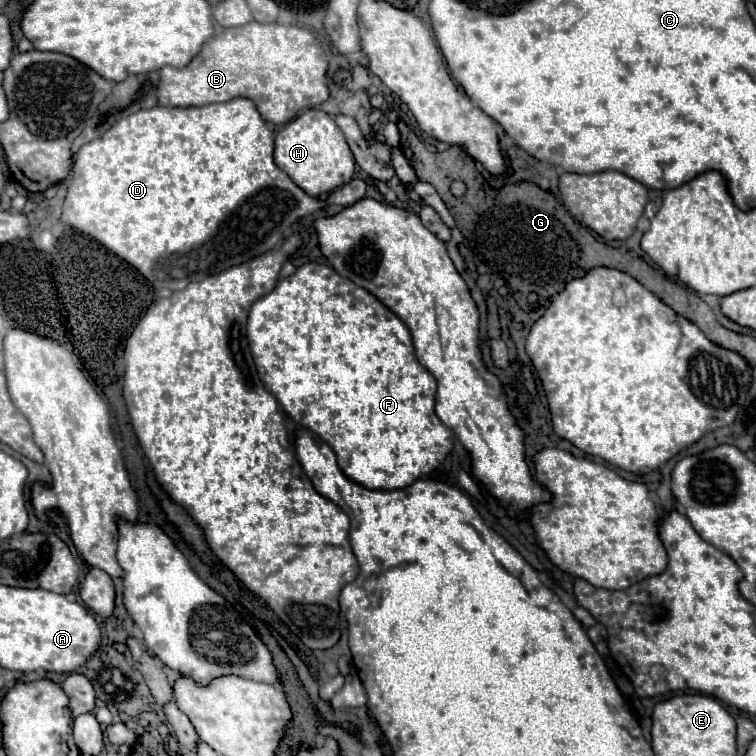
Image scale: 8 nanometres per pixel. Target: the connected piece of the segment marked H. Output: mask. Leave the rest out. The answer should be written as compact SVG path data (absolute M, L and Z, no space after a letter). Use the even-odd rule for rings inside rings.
M306 110L288 124L284 124L276 134L274 162L284 170L296 186L300 186L310 196L330 194L342 184L350 182L354 176L354 156L344 140L344 134L336 126L334 118L322 110Z

